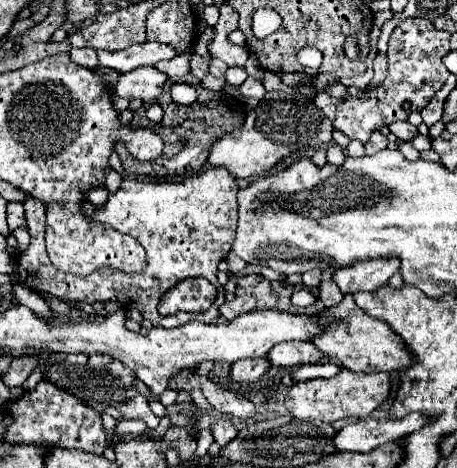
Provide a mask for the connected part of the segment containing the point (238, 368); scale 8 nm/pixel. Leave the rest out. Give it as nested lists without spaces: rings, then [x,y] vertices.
[[[251,358],[251,360],[239,360],[231,368],[231,382],[245,388],[253,382],[257,382],[267,370],[271,370],[271,362],[263,358]]]

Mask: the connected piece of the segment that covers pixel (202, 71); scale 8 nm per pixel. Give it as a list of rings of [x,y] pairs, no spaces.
[[[193,54],[193,56],[191,56],[191,74],[193,74],[195,78],[203,80],[207,72],[209,72],[209,68],[207,68],[207,60],[201,58],[199,54]]]

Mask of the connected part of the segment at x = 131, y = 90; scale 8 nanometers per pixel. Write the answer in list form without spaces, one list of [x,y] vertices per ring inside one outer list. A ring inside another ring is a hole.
[[[141,66],[119,76],[115,94],[127,100],[133,100],[133,98],[153,100],[161,96],[165,82],[167,82],[167,76],[159,72],[155,66]]]

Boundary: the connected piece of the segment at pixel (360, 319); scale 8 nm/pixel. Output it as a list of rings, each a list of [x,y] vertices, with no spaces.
[[[345,294],[339,306],[327,308],[317,316],[321,324],[325,324],[323,336],[317,336],[315,346],[327,356],[335,356],[347,370],[353,372],[399,372],[407,366],[415,364],[415,356],[409,352],[401,336],[397,336],[389,324],[367,316],[361,308],[357,308],[353,294]]]

